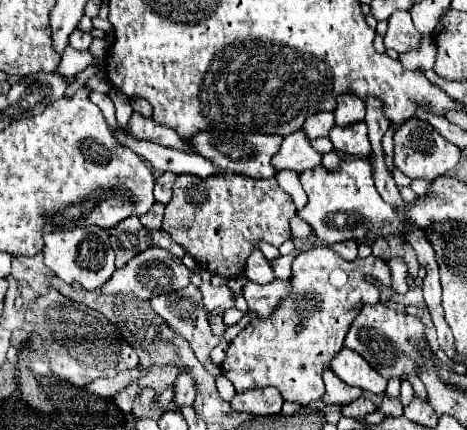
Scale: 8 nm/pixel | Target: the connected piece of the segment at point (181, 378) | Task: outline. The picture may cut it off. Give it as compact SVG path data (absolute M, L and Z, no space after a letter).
M182 373L176 377L176 395L174 401L178 407L182 405L194 405L194 397L196 397L196 383L192 379L192 375Z

